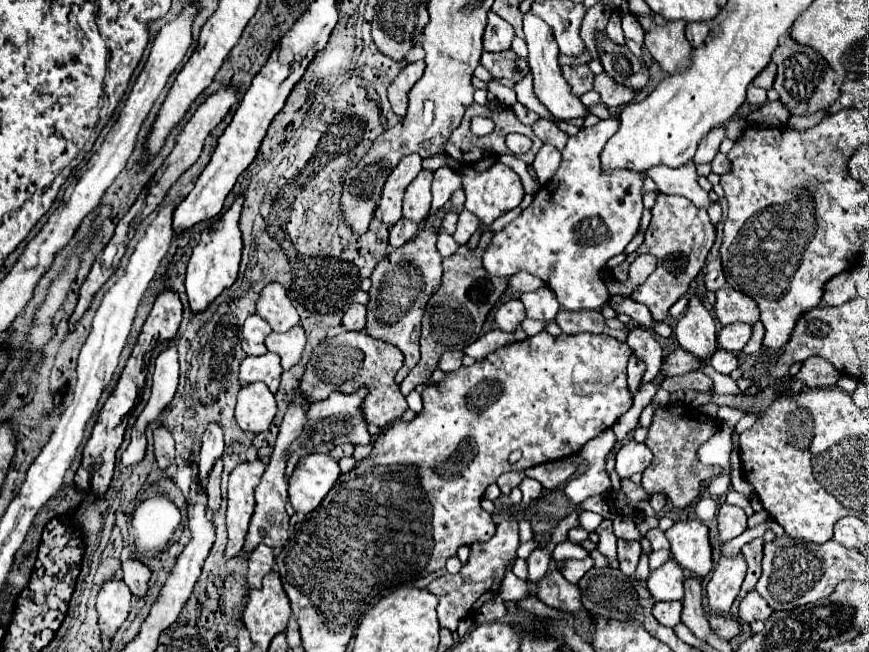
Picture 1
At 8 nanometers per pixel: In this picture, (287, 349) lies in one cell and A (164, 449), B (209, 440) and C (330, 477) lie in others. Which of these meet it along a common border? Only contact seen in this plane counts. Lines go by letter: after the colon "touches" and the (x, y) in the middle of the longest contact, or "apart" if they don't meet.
A: apart
B: apart
C: apart

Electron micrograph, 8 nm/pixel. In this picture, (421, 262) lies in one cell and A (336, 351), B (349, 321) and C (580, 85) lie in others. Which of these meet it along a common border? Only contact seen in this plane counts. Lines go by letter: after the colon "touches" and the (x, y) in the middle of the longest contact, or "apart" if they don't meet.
A: touches (391, 344)
B: touches (366, 317)
C: apart

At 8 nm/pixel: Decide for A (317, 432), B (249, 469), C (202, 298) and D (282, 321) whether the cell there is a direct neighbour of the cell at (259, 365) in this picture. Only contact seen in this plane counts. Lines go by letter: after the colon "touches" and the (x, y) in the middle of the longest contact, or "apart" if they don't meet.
A: apart
B: apart
C: apart
D: apart

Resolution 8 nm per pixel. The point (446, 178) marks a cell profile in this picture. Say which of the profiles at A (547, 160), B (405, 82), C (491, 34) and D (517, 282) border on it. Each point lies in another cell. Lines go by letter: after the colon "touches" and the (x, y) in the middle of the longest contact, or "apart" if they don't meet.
A: apart
B: apart
C: apart
D: apart

